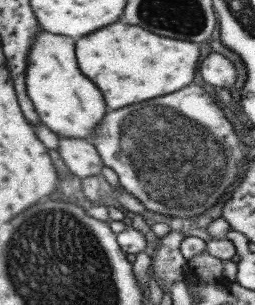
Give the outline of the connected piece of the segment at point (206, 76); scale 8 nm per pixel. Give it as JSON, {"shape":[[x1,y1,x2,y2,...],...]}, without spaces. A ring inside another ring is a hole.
{"shape":[[213,51,202,61,200,72,203,80,215,89,230,89,239,77,237,65,225,55]]}

